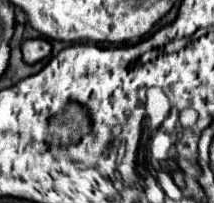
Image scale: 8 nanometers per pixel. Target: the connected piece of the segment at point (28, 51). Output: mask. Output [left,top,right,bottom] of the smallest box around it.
[21,39,51,65]

